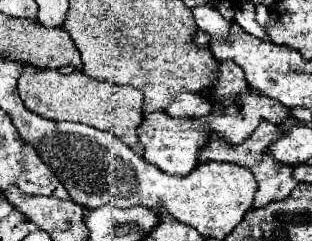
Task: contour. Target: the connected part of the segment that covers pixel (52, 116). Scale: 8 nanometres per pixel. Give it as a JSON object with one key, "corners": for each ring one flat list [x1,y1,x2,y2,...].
{"corners":[[24,67,18,79,18,93,32,113,50,121,78,121,96,129,104,129,120,137,128,147,138,145,136,127,142,119,144,93,132,85,118,85,112,81,96,81,82,71,72,71,68,75,56,69,36,69]]}

